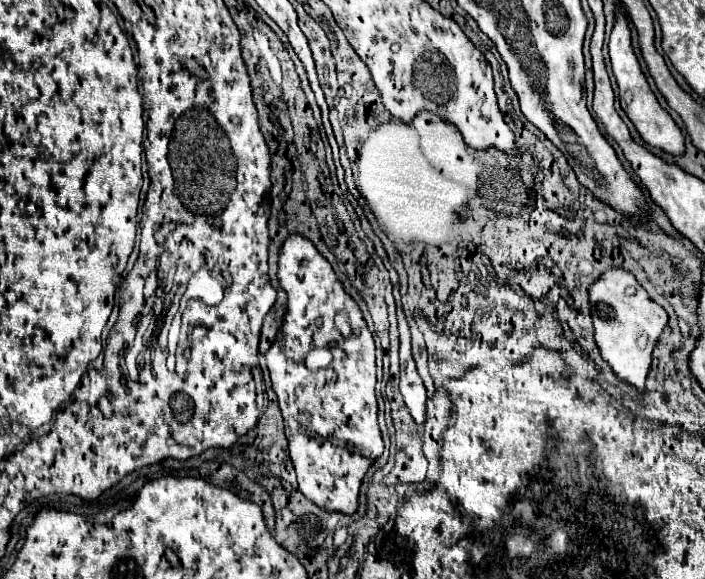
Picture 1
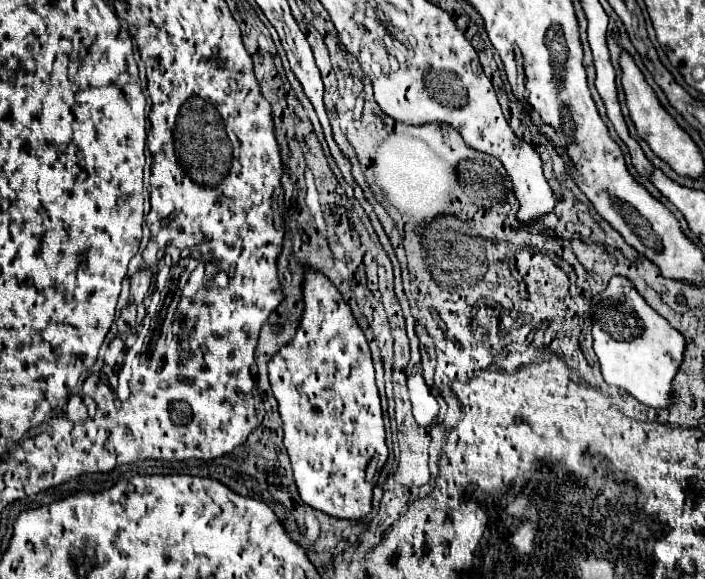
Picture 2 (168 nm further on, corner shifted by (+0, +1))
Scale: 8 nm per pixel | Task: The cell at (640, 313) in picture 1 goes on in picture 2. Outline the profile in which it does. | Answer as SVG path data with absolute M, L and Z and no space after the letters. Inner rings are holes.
M612 277L610 285L602 293L602 299L606 309L600 311L600 317L592 317L592 337L604 381L628 391L648 407L668 407L672 403L672 379L682 363L684 353L682 335L644 301L644 297L626 277Z

